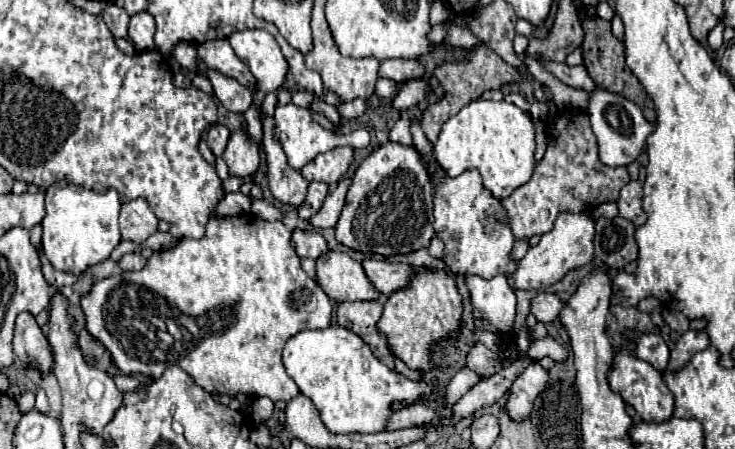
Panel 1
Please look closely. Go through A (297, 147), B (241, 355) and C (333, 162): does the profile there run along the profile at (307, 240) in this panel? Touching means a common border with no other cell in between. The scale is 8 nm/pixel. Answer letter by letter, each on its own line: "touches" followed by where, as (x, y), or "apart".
A: apart
B: touches (292, 246)
C: apart

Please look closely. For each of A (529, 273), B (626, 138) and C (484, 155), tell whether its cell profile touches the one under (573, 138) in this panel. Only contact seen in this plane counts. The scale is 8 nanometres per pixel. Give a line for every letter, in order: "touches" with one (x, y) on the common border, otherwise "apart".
A: touches (558, 215)
B: touches (597, 145)
C: touches (522, 184)

